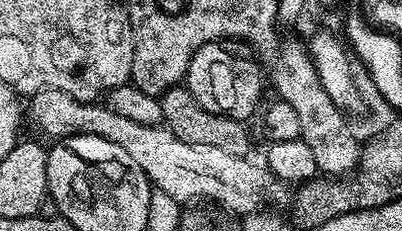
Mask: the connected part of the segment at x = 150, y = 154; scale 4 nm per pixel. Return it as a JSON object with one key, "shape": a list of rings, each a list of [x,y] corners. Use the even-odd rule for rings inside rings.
{"shape":[[[41,91],[30,98],[31,117],[39,129],[44,129],[51,139],[73,135],[97,135],[125,147],[133,163],[145,171],[156,190],[164,192],[180,203],[210,203],[232,215],[258,213],[278,189],[280,182],[262,164],[254,165],[247,157],[229,155],[217,147],[201,147],[201,143],[185,143],[177,139],[162,124],[135,123],[117,115],[106,103],[78,101],[65,91]]]}

